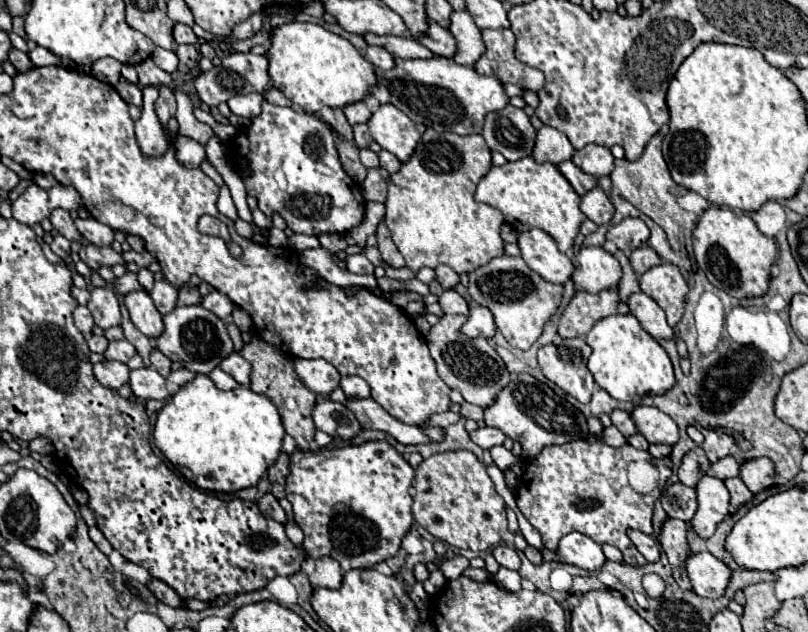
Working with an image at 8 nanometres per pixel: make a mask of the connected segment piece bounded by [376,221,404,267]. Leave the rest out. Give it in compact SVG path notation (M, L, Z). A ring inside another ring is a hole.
M384 221L378 225L376 235L378 235L378 249L382 253L382 261L386 265L390 265L390 267L404 267L404 257L400 255L398 247L394 245L394 241L392 241L392 237L390 237L388 227L386 227Z

